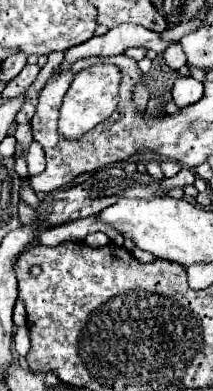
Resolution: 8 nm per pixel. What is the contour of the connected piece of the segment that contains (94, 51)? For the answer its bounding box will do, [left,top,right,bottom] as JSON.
[64,23,176,69]

